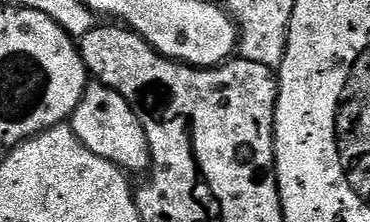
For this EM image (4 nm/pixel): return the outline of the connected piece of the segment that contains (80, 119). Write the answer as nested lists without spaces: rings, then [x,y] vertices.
[[[101,84],[87,85],[80,104],[72,115],[72,128],[84,145],[96,152],[96,156],[106,158],[112,164],[121,166],[127,171],[145,171],[150,164],[150,145],[148,136],[140,120],[132,112],[128,100],[112,88]]]

